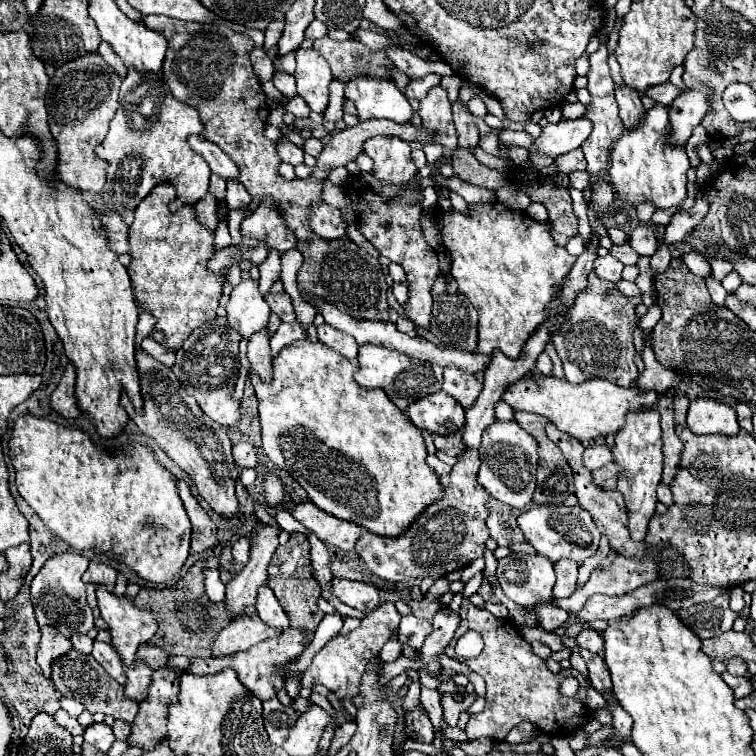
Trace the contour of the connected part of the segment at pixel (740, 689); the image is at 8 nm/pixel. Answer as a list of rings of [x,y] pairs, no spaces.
[[[725,671],[725,673],[721,673],[721,679],[733,689],[735,697],[745,697],[745,695],[749,695],[753,691],[747,677],[737,677],[737,675],[731,675],[731,673]]]

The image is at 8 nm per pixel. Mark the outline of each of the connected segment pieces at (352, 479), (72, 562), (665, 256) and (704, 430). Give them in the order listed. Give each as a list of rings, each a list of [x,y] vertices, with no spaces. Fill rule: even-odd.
[[[309,339],[287,345],[273,361],[273,383],[263,383],[251,371],[251,385],[259,401],[261,439],[265,455],[283,471],[287,471],[325,513],[357,523],[379,537],[401,537],[427,505],[443,497],[437,473],[425,463],[427,451],[421,431],[409,417],[391,405],[381,391],[367,393],[355,385],[355,363],[339,357],[339,353]]]
[[[61,553],[51,557],[31,583],[31,603],[39,625],[55,627],[63,637],[71,639],[77,633],[87,633],[93,627],[93,613],[85,601],[85,585],[81,575],[87,571],[89,559],[79,553]]]
[[[661,243],[661,247],[655,251],[655,255],[651,257],[651,273],[653,273],[653,277],[657,277],[659,273],[663,273],[663,269],[667,269],[669,267],[669,263],[671,263],[671,251],[669,251],[669,247],[665,245],[665,243]]]
[[[715,399],[691,401],[689,413],[687,413],[687,427],[697,435],[719,433],[719,435],[731,437],[741,431],[735,409]]]

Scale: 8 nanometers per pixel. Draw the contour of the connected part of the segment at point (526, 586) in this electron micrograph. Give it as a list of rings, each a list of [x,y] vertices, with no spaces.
[[[513,553],[499,559],[497,579],[503,593],[521,607],[531,607],[537,605],[537,601],[553,599],[551,589],[555,585],[555,571],[543,555]]]

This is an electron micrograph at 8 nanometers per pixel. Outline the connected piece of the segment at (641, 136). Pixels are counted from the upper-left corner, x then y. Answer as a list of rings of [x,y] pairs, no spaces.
[[[657,103],[645,113],[639,129],[623,133],[615,143],[607,177],[623,207],[635,209],[643,203],[651,203],[655,209],[671,209],[681,205],[687,197],[687,169],[689,159],[685,149],[671,149],[671,145],[667,145],[667,107]]]

